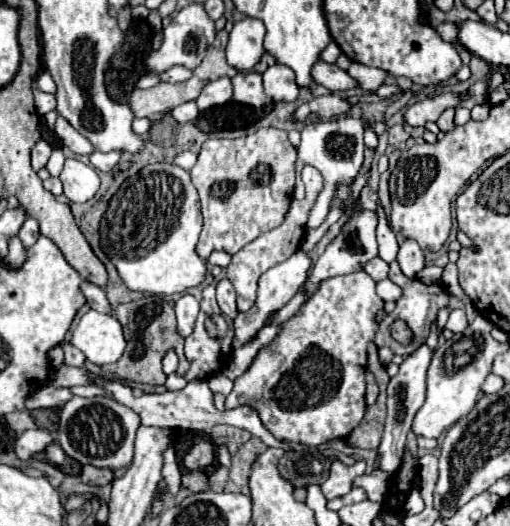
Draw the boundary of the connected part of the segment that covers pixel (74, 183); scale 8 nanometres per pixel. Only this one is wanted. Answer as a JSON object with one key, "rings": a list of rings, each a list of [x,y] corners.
{"rings":[[[67,159],[65,161],[59,179],[63,183],[63,195],[71,203],[89,201],[99,189],[97,171],[91,165],[85,165],[77,159]]]}

